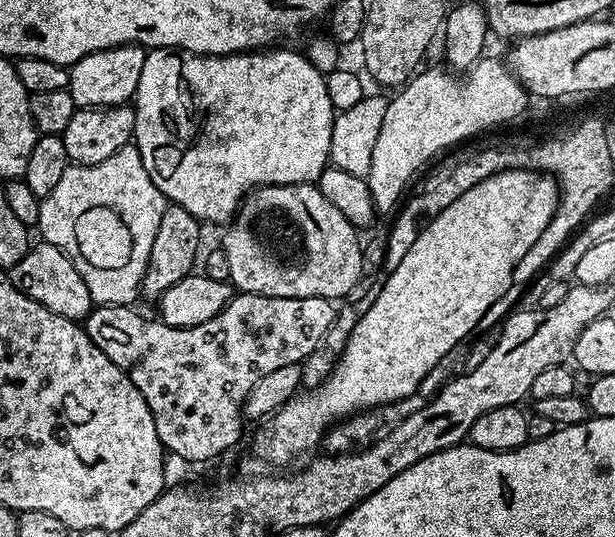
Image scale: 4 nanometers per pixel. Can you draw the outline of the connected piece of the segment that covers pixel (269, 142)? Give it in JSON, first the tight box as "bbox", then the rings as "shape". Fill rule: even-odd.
{"bbox":[132,48,335,225],"shape":[[[151,48],[146,51],[143,75],[135,97],[135,130],[132,143],[147,166],[147,174],[155,186],[159,186],[169,204],[183,206],[195,219],[213,224],[228,225],[237,215],[242,200],[255,188],[266,188],[272,184],[313,184],[323,174],[330,163],[329,147],[335,109],[328,97],[326,77],[314,66],[308,55],[297,52],[273,52],[277,50],[254,50],[239,52],[236,56],[200,56],[194,52],[183,52],[172,48]]]}

